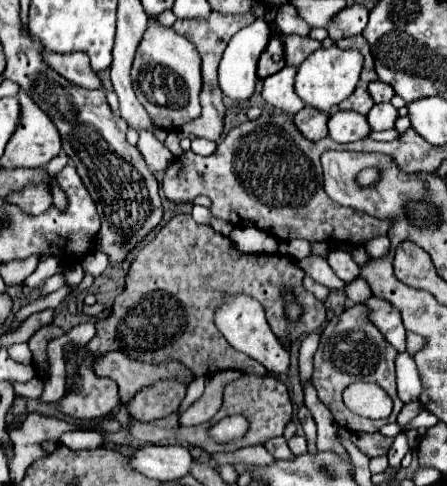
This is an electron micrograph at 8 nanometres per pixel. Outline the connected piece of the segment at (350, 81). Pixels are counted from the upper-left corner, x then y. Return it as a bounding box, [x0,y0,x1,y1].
[296,46,362,112]

